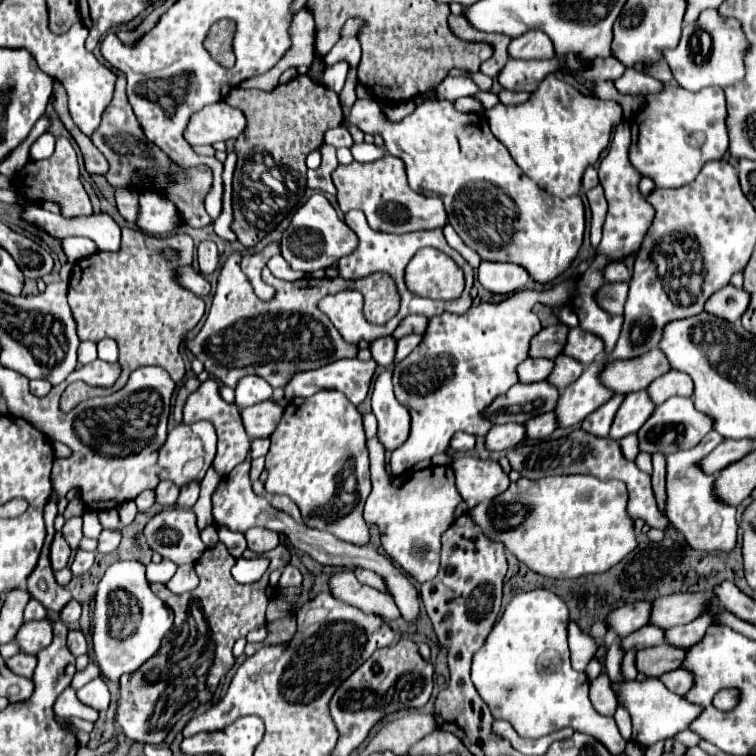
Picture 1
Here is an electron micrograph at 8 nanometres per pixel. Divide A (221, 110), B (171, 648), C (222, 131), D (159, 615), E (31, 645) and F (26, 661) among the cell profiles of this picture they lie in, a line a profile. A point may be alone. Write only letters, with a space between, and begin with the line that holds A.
A C
B
D
E
F

